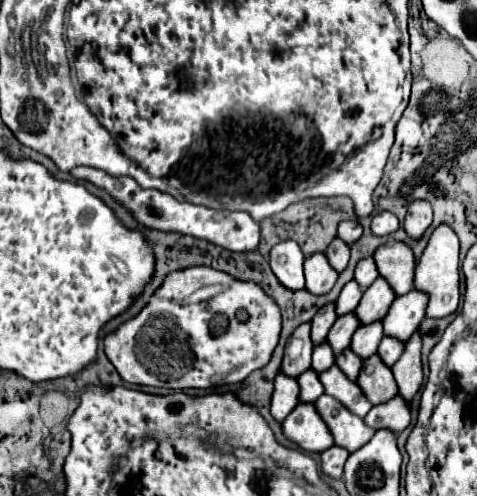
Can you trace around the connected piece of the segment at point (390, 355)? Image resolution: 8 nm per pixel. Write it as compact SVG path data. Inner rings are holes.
M384 337L378 345L378 355L388 367L392 367L400 359L402 351L404 351L402 341L394 341L394 337Z

